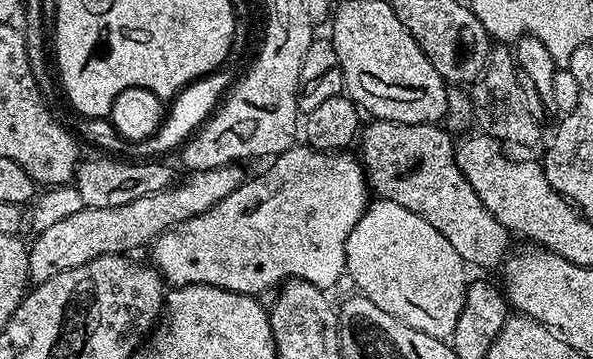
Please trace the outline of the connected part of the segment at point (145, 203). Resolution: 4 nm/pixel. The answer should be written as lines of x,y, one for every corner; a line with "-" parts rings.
222,165
212,169
197,169
188,172
183,182
172,183
167,188
153,195
145,195
141,199
133,199
133,203
125,203
121,207
84,208
77,215
69,215
53,227
45,227
34,234
35,242
30,242
29,275
35,285
45,283
53,275
66,269
81,267
81,263
89,263
95,257
106,253
126,254
135,251
138,245
147,246
156,237
175,228
175,226
209,211
225,195
233,195
237,187
245,181
244,166

